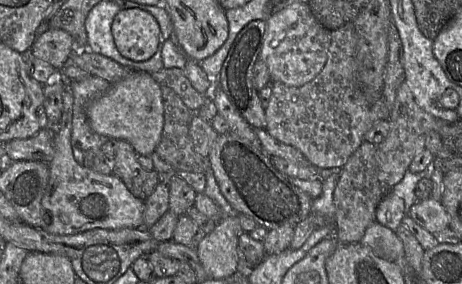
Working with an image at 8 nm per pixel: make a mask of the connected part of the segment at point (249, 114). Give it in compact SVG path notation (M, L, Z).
M255 20L248 23L235 38L217 77L217 84L225 92L240 115L252 127L262 129L266 127L265 110L260 103L258 91L254 87L253 68L260 56L265 31L265 21Z

